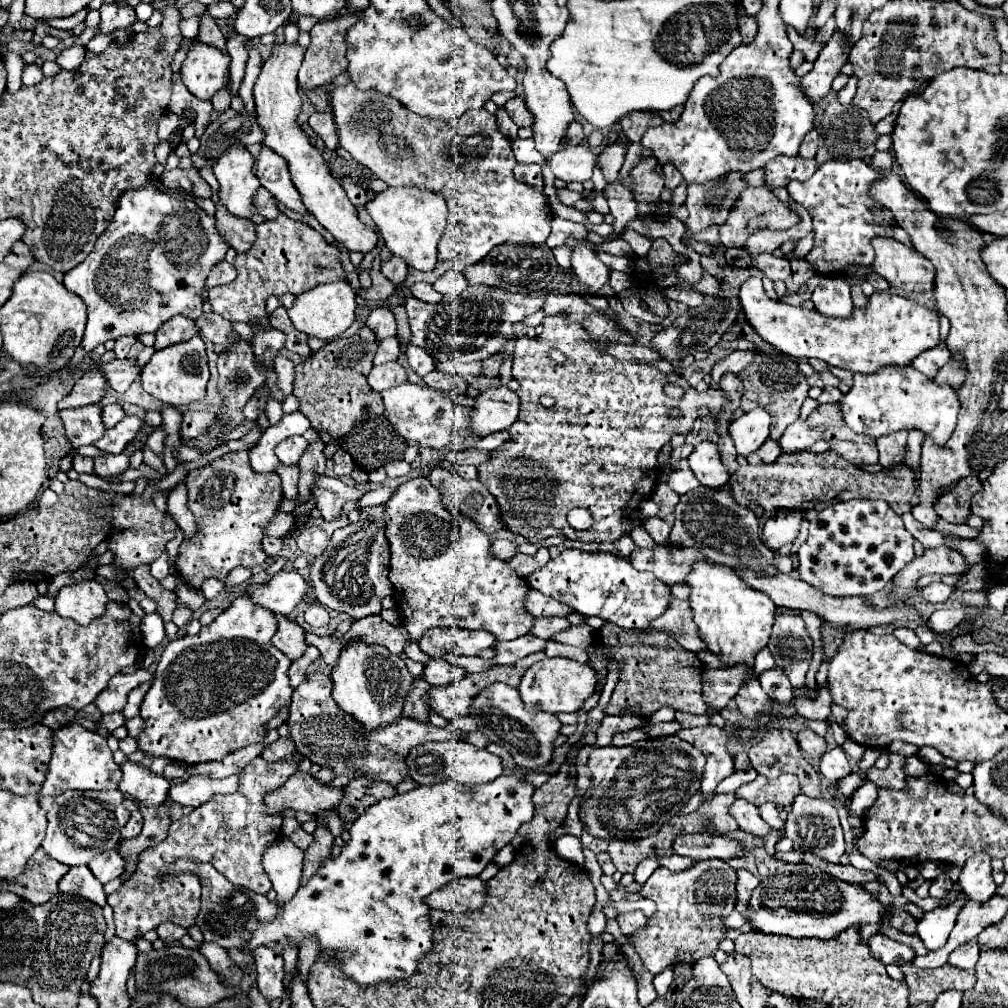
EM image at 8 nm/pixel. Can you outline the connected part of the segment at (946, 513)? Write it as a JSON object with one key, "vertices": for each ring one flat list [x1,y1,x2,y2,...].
{"vertices":[[972,475,958,481,954,489,944,493,944,497,936,497,936,513,952,523,964,523,970,515,970,499,976,491,980,491,982,481]]}

